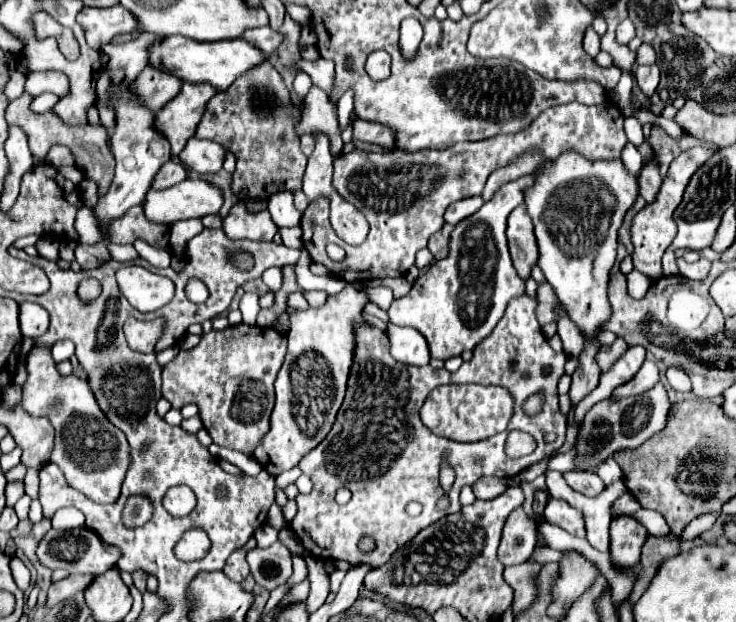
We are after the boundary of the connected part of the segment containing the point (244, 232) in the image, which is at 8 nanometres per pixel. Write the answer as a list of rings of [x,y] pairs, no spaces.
[[[242,201],[232,207],[230,215],[224,219],[222,229],[228,239],[250,239],[250,241],[262,241],[262,237],[274,237],[278,231],[268,211],[248,215]]]

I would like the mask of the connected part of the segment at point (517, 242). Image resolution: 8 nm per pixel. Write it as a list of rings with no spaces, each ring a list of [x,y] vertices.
[[[518,205],[508,219],[506,227],[506,237],[508,237],[508,249],[512,263],[518,271],[518,275],[526,281],[530,279],[530,271],[538,261],[538,243],[534,239],[534,227],[532,219],[526,213],[526,205]]]

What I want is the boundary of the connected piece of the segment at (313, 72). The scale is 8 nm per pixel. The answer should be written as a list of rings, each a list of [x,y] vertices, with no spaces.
[[[300,59],[296,63],[294,71],[306,71],[312,77],[312,83],[316,87],[320,87],[322,91],[326,91],[328,97],[332,97],[332,89],[334,89],[334,61],[330,59],[316,59],[316,61],[304,61]]]

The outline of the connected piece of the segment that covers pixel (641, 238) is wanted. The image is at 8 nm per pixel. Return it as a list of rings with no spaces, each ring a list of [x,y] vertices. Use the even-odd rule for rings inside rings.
[[[692,147],[688,151],[682,151],[668,169],[668,175],[664,177],[662,189],[656,197],[656,201],[652,205],[646,205],[640,213],[636,213],[634,221],[632,221],[632,243],[634,243],[634,269],[638,269],[640,273],[648,275],[650,279],[658,279],[662,277],[662,255],[664,251],[670,247],[670,243],[676,237],[676,221],[674,221],[674,211],[682,201],[686,183],[690,181],[690,175],[694,175],[694,171],[698,171],[698,167],[702,167],[702,163],[706,163],[716,151],[714,149],[706,149],[706,147]]]

